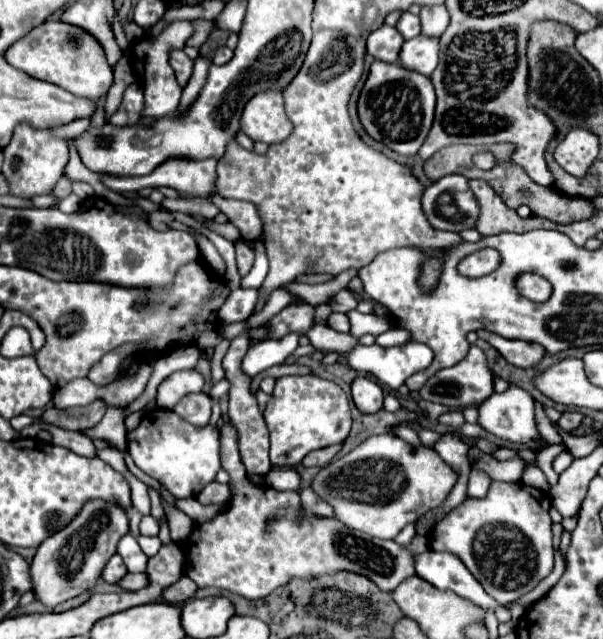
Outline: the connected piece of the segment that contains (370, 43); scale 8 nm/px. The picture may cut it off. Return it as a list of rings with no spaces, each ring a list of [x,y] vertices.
[[[381,26],[367,38],[367,54],[371,54],[375,60],[381,62],[391,62],[395,64],[399,60],[399,50],[401,50],[403,38],[397,34],[395,28],[391,26]]]

